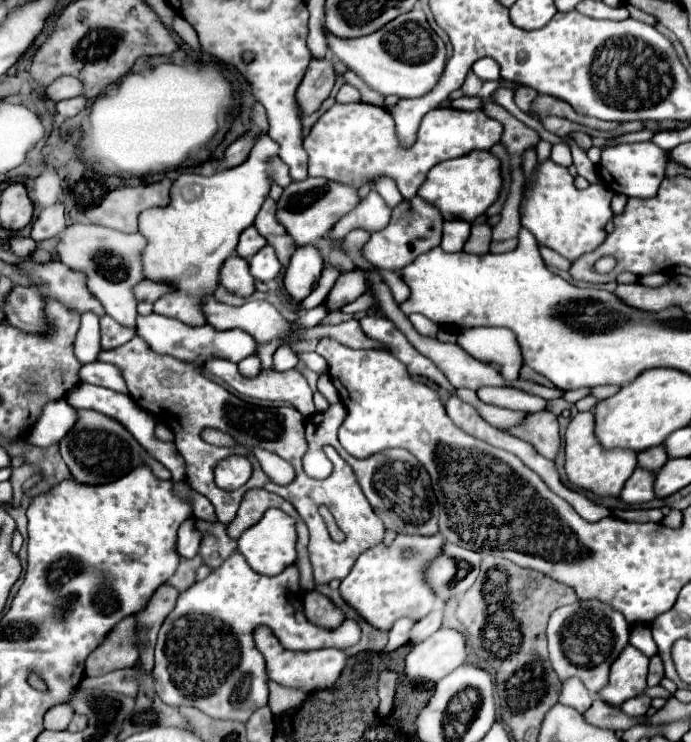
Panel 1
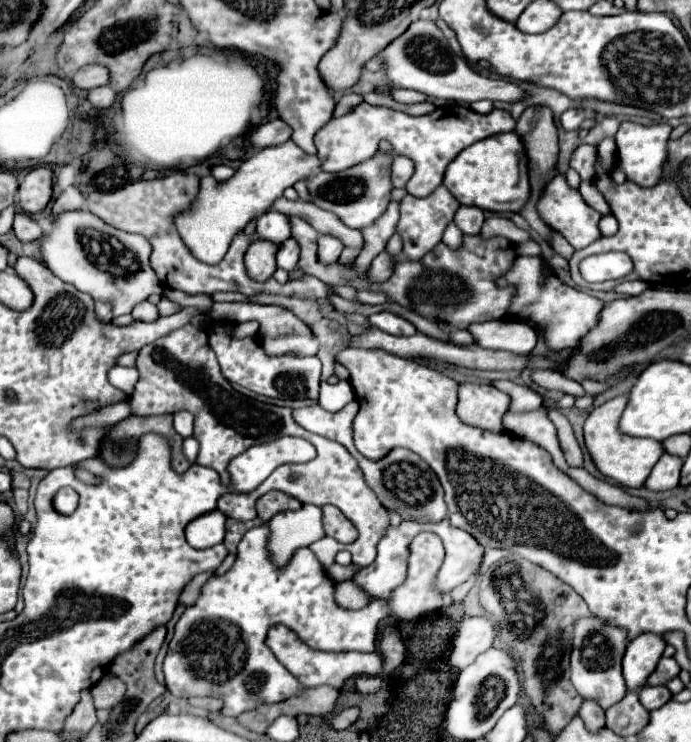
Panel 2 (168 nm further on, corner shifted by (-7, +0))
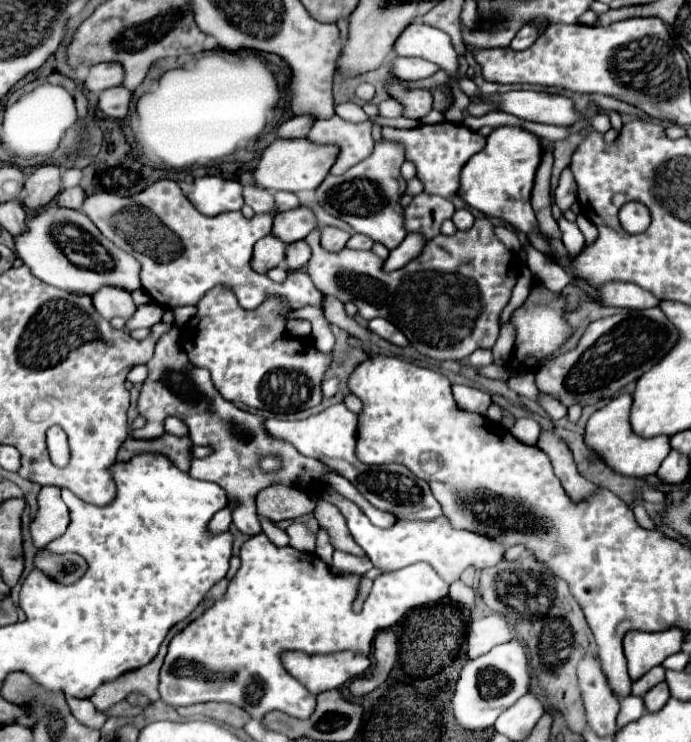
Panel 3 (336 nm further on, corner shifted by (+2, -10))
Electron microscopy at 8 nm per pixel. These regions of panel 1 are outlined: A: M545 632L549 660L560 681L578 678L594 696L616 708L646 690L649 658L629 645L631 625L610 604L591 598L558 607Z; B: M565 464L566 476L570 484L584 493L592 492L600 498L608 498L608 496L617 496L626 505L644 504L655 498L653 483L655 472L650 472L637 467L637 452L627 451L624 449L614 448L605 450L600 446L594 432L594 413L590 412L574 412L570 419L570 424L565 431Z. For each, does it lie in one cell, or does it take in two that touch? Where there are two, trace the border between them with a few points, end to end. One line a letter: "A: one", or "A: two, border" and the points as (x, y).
A: two, border (628, 644), (610, 664), (608, 678), (597, 692), (598, 695)
B: two, border (637, 467), (625, 480), (618, 492), (619, 496)

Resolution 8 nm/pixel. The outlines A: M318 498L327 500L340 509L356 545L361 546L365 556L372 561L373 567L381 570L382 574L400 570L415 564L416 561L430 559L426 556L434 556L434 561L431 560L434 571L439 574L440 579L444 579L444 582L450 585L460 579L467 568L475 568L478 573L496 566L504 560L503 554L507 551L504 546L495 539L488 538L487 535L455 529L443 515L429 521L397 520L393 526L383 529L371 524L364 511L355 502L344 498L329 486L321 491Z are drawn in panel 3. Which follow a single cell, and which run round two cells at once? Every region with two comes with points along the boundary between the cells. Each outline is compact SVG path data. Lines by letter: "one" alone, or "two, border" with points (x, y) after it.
A: one

